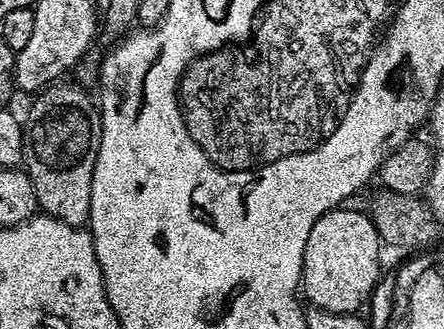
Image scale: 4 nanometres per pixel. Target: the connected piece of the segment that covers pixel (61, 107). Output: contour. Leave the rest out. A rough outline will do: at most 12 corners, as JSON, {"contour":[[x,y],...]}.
{"contour":[[55,82],[24,115],[39,209],[90,219],[102,113]]}

